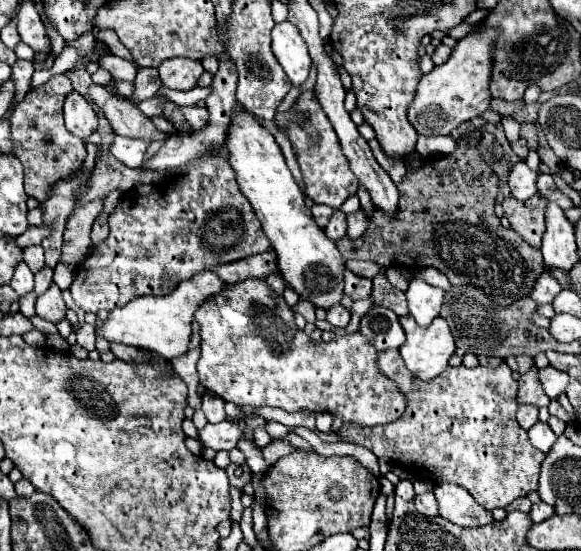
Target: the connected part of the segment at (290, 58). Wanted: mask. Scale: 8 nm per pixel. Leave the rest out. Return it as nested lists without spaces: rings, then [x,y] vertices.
[[[279,22],[271,30],[273,54],[291,78],[293,86],[301,86],[309,76],[309,52],[299,30],[291,22]]]

